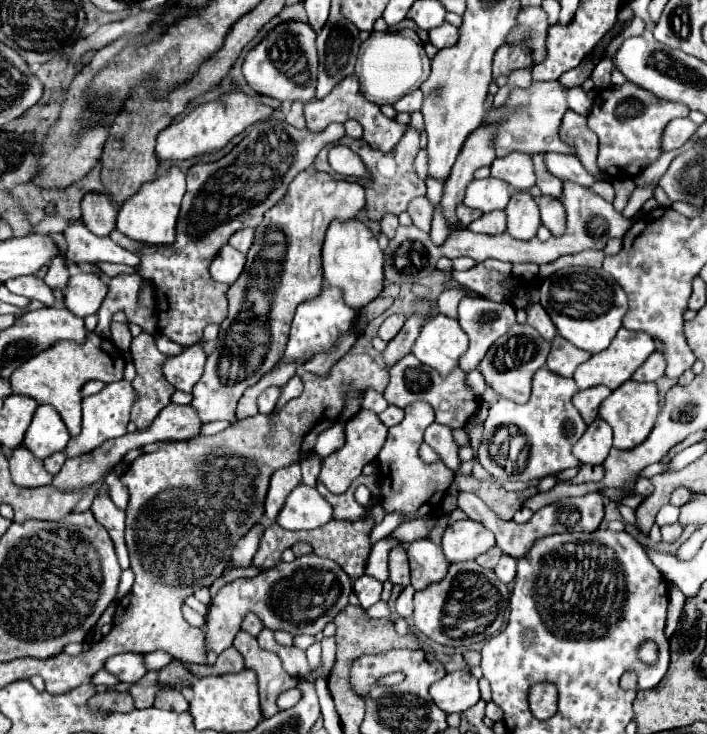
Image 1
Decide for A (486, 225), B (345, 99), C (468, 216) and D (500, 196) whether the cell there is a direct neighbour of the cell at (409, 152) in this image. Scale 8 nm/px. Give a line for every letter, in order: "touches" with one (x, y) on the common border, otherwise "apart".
A: apart
B: touches (384, 151)
C: apart
D: apart

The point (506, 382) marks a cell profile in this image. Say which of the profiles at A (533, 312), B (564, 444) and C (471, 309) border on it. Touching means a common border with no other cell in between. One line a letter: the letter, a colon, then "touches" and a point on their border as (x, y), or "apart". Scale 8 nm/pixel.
A: touches (538, 332)
B: touches (530, 388)
C: touches (493, 343)

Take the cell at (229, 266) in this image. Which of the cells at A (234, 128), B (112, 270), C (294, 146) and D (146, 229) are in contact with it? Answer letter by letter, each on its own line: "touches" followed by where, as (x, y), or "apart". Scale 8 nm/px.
A: apart
B: apart
C: touches (211, 263)
D: apart

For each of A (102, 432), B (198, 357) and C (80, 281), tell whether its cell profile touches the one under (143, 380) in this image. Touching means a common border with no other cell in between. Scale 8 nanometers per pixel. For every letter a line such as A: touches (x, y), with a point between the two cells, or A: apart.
A: touches (134, 401)
B: touches (165, 377)
C: apart

